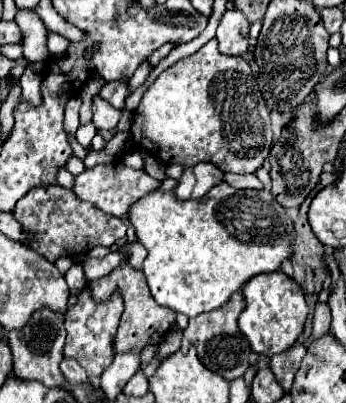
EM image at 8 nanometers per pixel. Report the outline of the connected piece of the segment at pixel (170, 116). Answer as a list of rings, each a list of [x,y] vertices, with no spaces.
[[[215,38],[201,46],[195,54],[181,58],[171,68],[163,70],[157,80],[149,84],[141,98],[141,104],[135,110],[131,138],[135,146],[149,150],[149,153],[167,165],[195,166],[197,162],[213,162],[223,172],[235,174],[251,174],[261,168],[273,146],[269,110],[261,98],[257,80],[249,64],[241,56],[221,54]]]

